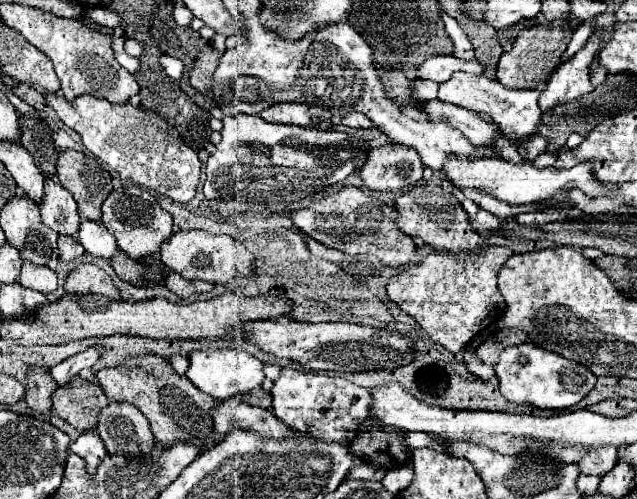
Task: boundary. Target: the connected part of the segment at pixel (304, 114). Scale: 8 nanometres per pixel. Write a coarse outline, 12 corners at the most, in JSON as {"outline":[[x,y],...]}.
{"outline":[[282,103],[260,113],[270,123],[330,129],[332,113],[306,103]]}

